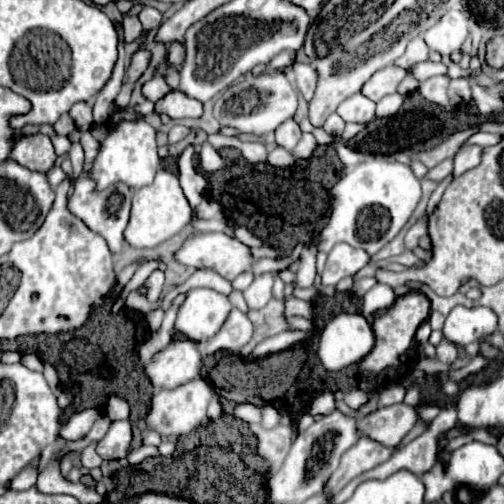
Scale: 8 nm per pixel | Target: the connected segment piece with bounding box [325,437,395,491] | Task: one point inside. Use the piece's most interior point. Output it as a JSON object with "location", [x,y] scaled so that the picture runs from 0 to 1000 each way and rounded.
{"location":[728,899]}

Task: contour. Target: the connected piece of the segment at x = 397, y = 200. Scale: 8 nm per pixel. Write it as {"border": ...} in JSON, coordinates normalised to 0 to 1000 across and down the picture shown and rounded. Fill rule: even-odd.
{"border":[[[679,282],[665,286],[665,300],[683,327],[681,347],[657,375],[657,427],[649,446],[633,462],[633,498],[653,498],[665,482],[692,482],[696,490],[720,494],[732,510],[764,490],[812,438],[835,395],[835,359],[812,327],[792,323],[778,308],[740,306],[708,300]]]}

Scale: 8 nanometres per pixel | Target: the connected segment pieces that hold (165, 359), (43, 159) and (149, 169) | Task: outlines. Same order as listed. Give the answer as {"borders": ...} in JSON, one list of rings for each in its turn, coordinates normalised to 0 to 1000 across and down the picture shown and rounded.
{"borders":[[[[339,677],[292,724],[292,748],[308,772],[347,772],[399,748],[403,704],[383,677]]],[[[69,264],[69,268],[58,268],[54,276],[42,276],[38,292],[30,292],[22,312],[38,327],[77,343],[93,343],[113,315],[97,272],[85,264]]],[[[240,240],[228,248],[212,244],[212,272],[200,280],[196,304],[188,308],[173,351],[188,363],[188,379],[204,379],[216,367],[232,363],[276,375],[300,363],[300,355],[315,339],[315,323],[319,315],[312,308],[308,256],[292,240]]]]}

